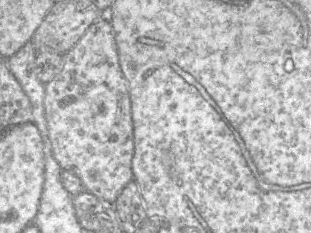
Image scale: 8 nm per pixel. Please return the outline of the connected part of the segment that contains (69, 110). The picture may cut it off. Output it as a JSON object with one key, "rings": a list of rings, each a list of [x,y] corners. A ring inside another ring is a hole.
{"rings":[[[103,16],[95,21],[80,38],[77,44],[68,53],[66,53],[66,55],[64,55],[64,63],[61,71],[45,85],[44,106],[52,153],[62,170],[68,170],[77,175],[84,185],[84,191],[88,191],[94,194],[103,201],[115,204],[116,199],[118,198],[123,188],[131,180],[133,180],[132,159],[134,155],[134,135],[131,101],[128,87],[126,79],[120,68],[114,30],[107,16]]]}

